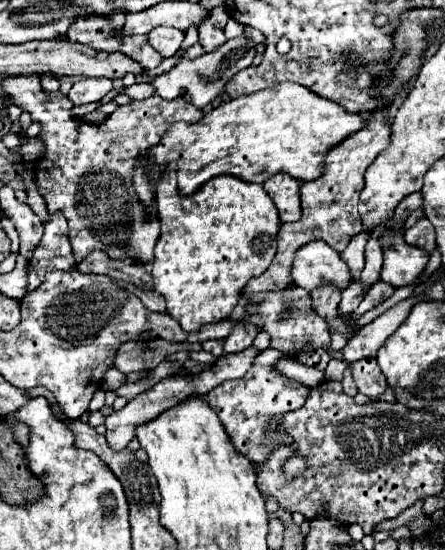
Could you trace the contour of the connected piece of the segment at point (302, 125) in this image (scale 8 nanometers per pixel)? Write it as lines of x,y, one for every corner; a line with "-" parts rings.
281,82
273,88
223,102
197,124
173,124
163,140
151,148
149,156
155,164
177,164
181,196
193,194
201,184
219,174
263,184
273,174
285,172
299,182
311,182
325,172
329,148
359,132
363,124
367,124
367,118
361,114
345,112
339,104
309,92
301,84

